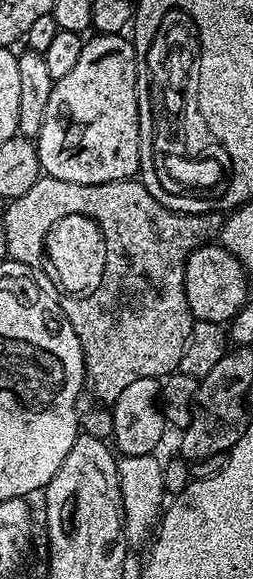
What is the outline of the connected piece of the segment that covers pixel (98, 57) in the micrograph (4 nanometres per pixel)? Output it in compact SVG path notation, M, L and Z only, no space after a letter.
M96 34L92 39L89 37L74 69L67 76L53 81L40 133L34 139L40 157L40 169L47 177L66 180L70 184L106 184L137 177L142 149L136 99L138 63L136 47L126 39L124 34Z

